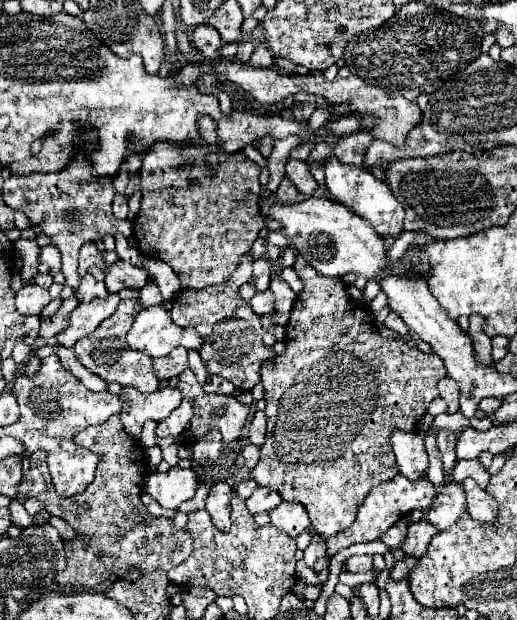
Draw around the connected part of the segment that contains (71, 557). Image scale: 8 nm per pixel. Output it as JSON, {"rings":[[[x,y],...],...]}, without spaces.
{"rings":[[[112,415],[108,421],[104,421],[96,427],[84,429],[82,433],[78,433],[74,437],[74,443],[100,455],[96,479],[84,493],[74,495],[74,497],[58,497],[56,495],[52,481],[50,481],[44,451],[36,451],[34,455],[30,455],[30,471],[24,475],[24,479],[20,483],[20,491],[18,491],[18,499],[24,499],[24,497],[40,499],[46,505],[46,511],[50,515],[64,519],[78,533],[78,537],[64,539],[66,569],[56,575],[56,581],[60,585],[72,585],[72,587],[96,587],[102,581],[106,581],[108,575],[112,575],[112,573],[118,575],[120,579],[140,579],[146,573],[152,573],[158,569],[166,571],[166,569],[180,565],[184,559],[188,559],[192,553],[192,539],[190,539],[188,529],[174,529],[172,519],[150,515],[140,501],[140,495],[144,493],[144,479],[146,479],[150,467],[148,467],[144,447],[140,445],[140,441],[130,439],[130,435],[126,435],[120,415]]]}

